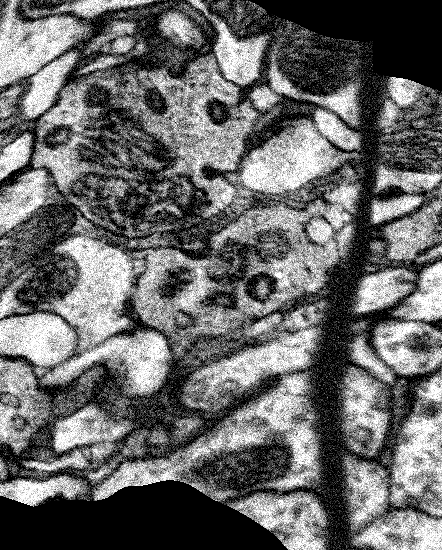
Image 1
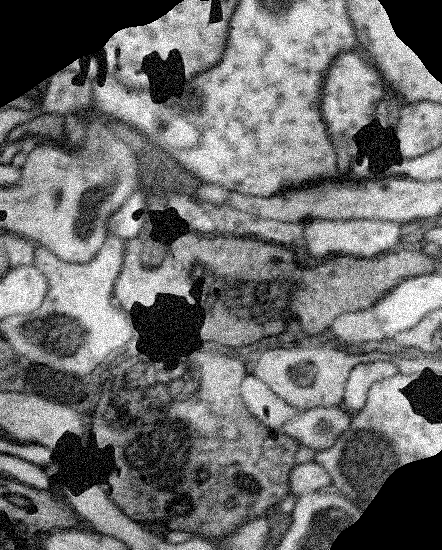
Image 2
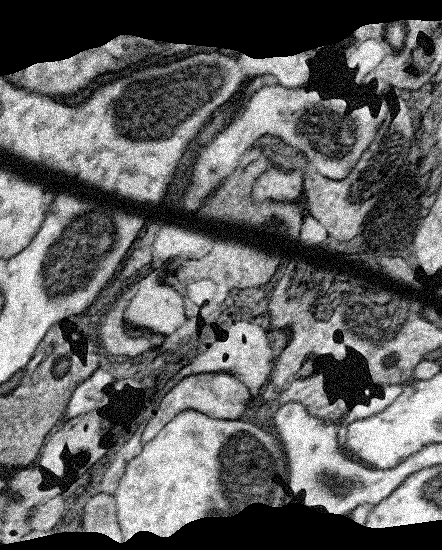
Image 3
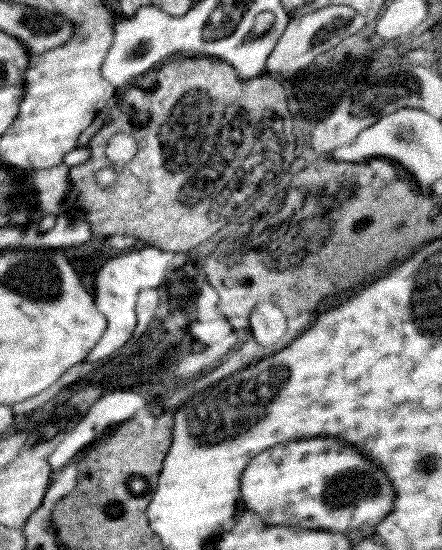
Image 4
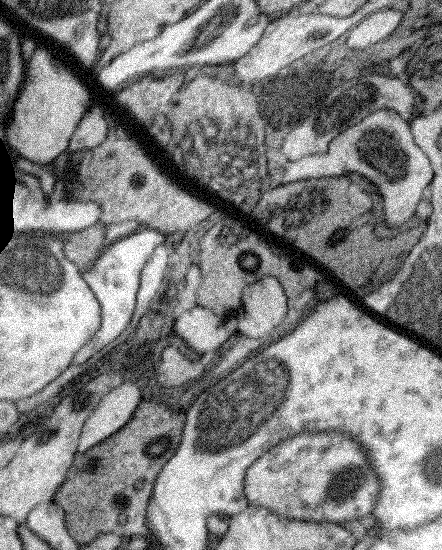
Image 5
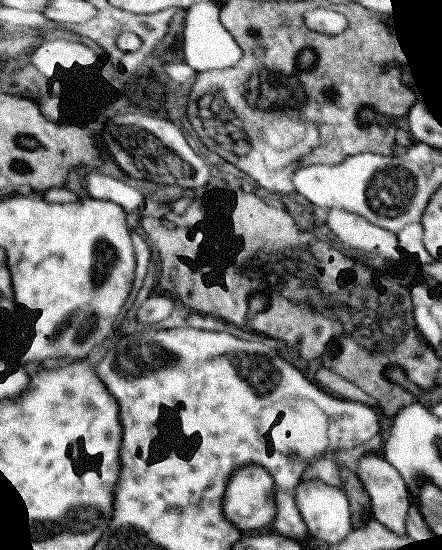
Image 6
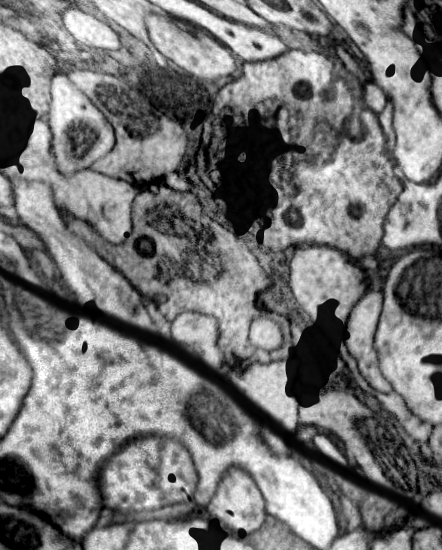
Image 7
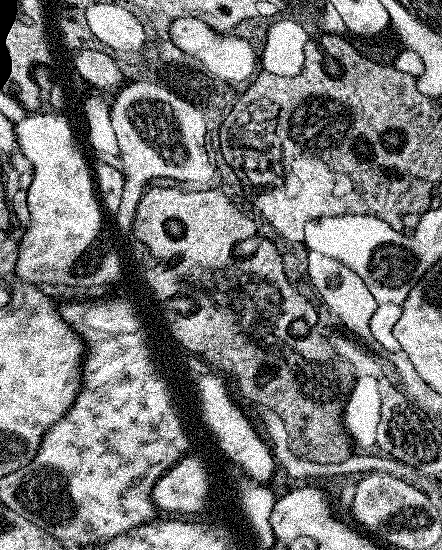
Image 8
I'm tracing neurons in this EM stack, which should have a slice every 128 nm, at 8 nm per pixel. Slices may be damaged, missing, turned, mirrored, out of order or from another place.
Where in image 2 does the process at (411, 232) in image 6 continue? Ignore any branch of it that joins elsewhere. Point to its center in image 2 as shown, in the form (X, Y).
(361, 376)

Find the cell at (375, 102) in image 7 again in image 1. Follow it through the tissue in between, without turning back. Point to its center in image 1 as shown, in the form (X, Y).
(121, 46)

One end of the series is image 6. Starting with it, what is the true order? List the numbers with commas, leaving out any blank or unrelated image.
6, 8, 2, 1, 7, 3, 5, 4

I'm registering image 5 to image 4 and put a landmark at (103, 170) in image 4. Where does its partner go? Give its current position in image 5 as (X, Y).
(119, 149)

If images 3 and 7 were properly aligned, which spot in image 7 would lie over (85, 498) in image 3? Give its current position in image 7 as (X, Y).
(425, 455)

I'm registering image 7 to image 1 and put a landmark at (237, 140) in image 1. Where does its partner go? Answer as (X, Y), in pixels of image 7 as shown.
(342, 234)

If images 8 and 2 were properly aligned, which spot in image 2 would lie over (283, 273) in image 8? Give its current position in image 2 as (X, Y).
(264, 342)

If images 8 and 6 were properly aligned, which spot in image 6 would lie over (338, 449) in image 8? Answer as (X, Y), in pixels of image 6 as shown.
(410, 381)

